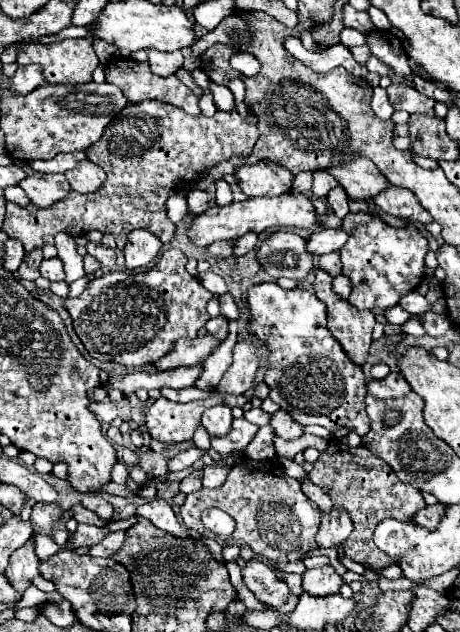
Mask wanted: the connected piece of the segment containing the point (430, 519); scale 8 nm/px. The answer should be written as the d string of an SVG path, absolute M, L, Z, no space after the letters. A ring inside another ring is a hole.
M434 504L434 506L424 506L422 510L418 510L414 514L414 524L418 526L430 526L430 530L434 530L434 526L438 526L438 518L442 518L442 510L444 504Z

